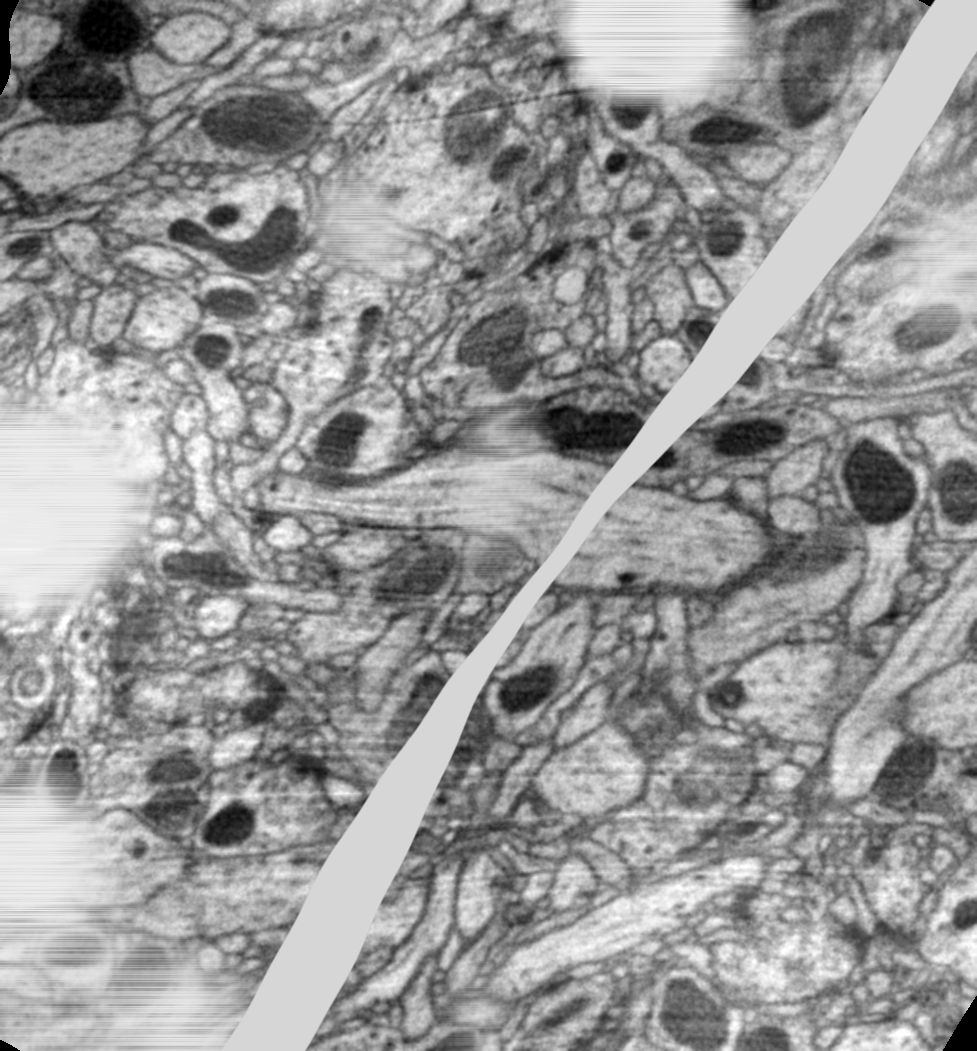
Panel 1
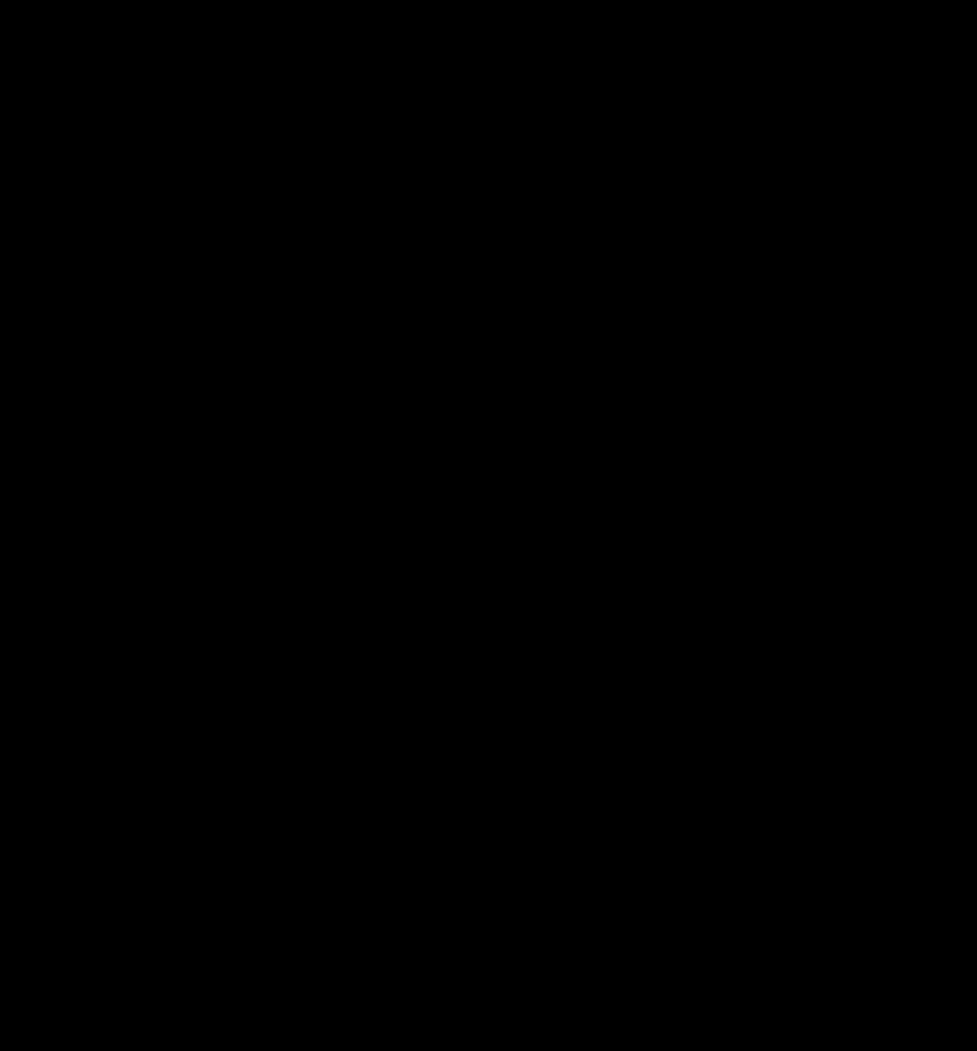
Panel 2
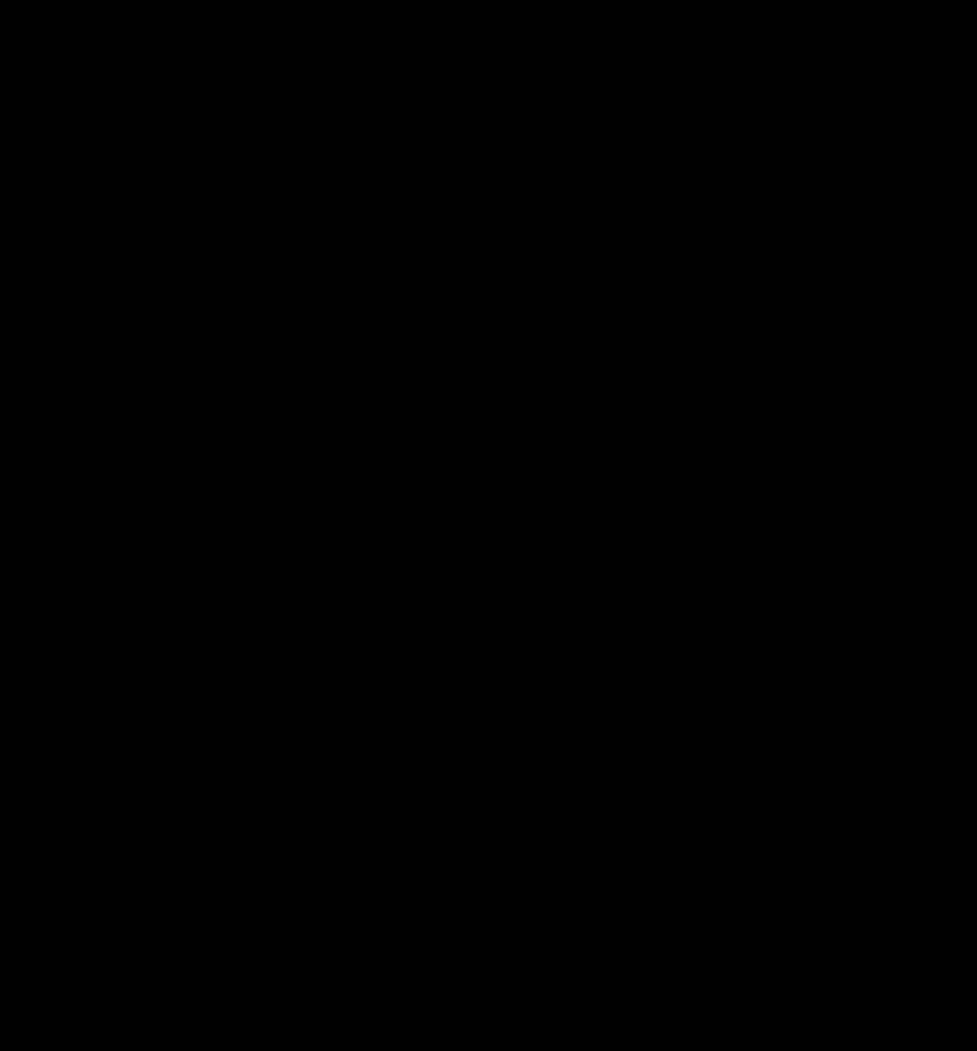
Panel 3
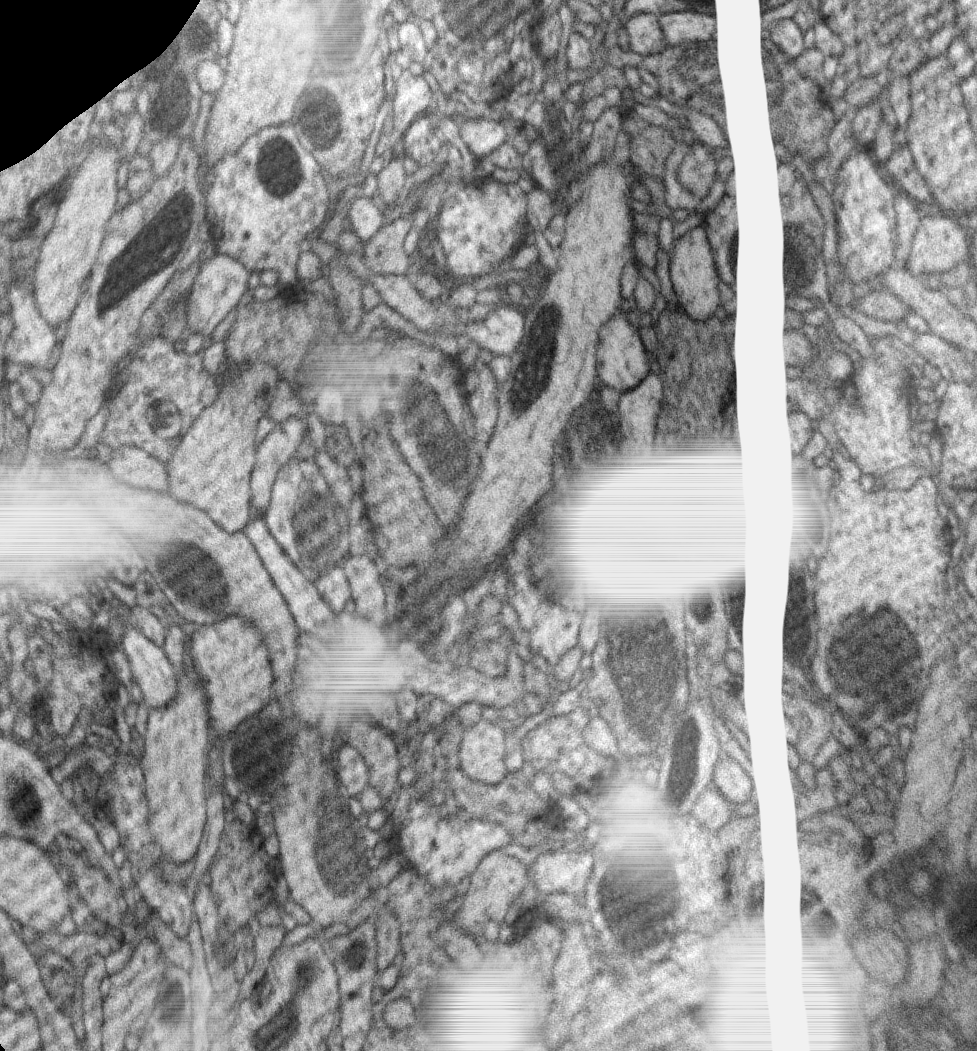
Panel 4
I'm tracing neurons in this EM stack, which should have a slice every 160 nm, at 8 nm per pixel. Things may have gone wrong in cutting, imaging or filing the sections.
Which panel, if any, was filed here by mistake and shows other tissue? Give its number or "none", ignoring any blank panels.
none

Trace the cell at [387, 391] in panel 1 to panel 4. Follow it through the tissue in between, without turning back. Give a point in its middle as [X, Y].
[638, 407]

